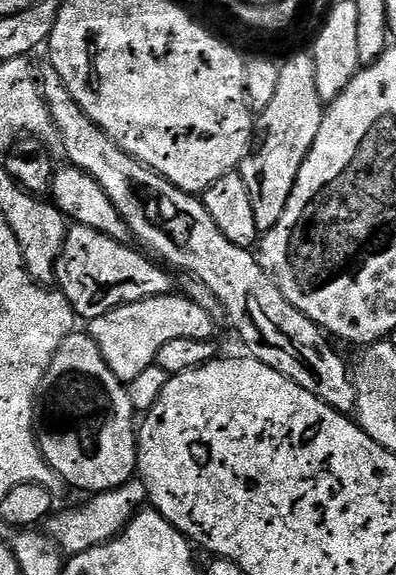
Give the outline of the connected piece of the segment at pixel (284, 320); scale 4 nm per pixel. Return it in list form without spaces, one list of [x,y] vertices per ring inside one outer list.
[[[39,67],[37,79],[60,135],[62,154],[67,154],[66,162],[98,181],[109,201],[117,205],[117,213],[129,225],[132,236],[140,239],[144,243],[142,246],[152,256],[160,255],[155,257],[164,264],[172,263],[180,267],[180,272],[190,273],[209,285],[217,301],[221,301],[227,311],[226,322],[235,326],[236,333],[243,338],[244,345],[251,350],[248,352],[254,358],[269,365],[269,369],[277,369],[301,385],[301,389],[328,403],[335,411],[354,412],[357,383],[351,380],[342,357],[331,348],[332,340],[322,327],[305,317],[305,313],[301,313],[301,309],[297,309],[285,297],[285,293],[277,289],[256,252],[233,245],[233,241],[229,241],[229,237],[217,229],[213,217],[209,217],[202,198],[177,189],[177,185],[170,183],[163,175],[158,175],[153,168],[118,147],[83,112],[81,105],[73,101],[69,89],[65,89],[54,67]]]

